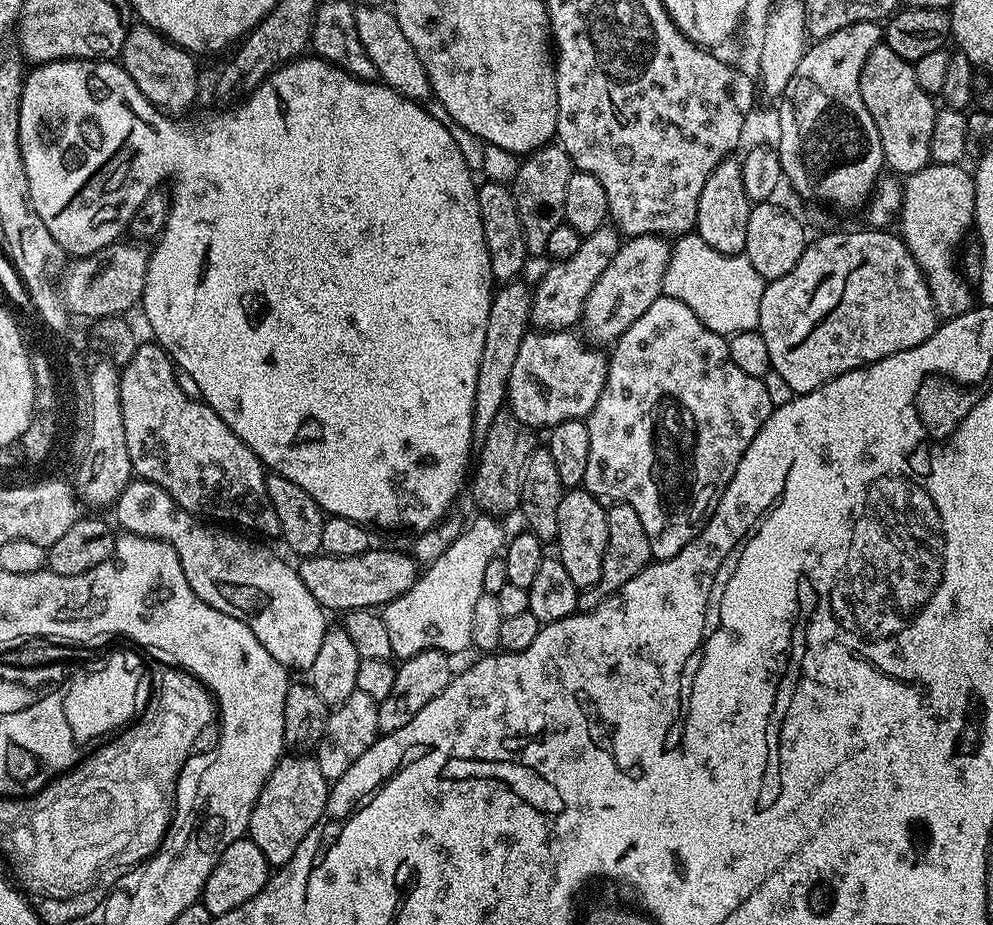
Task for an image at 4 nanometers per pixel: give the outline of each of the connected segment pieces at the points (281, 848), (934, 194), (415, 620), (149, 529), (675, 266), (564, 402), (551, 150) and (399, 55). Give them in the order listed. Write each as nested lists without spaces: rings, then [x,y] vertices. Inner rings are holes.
[[[285,754],[281,756],[278,766],[274,766],[266,786],[262,786],[262,794],[258,794],[258,802],[250,814],[246,833],[247,839],[252,840],[254,846],[258,846],[258,850],[262,850],[262,854],[266,854],[268,863],[273,869],[279,870],[288,864],[290,858],[294,858],[294,850],[298,850],[298,846],[302,846],[302,838],[306,838],[306,834],[310,834],[310,830],[314,830],[314,826],[320,823],[322,814],[328,807],[329,791],[330,782],[323,776],[311,755]]]
[[[933,164],[918,170],[903,181],[904,193],[898,217],[899,235],[910,250],[914,262],[922,270],[924,280],[928,283],[930,298],[934,302],[934,310],[941,321],[953,320],[969,312],[974,307],[974,288],[964,281],[962,273],[956,269],[956,251],[967,232],[971,233],[976,218],[976,181],[973,173],[960,164]]]
[[[480,514],[461,536],[448,544],[448,549],[416,578],[416,585],[406,594],[383,605],[382,615],[386,631],[390,634],[392,656],[407,658],[422,650],[438,650],[455,654],[472,648],[470,621],[474,619],[474,606],[484,590],[483,576],[486,565],[501,555],[506,544],[504,528],[499,519]]]
[[[133,478],[116,500],[114,511],[117,520],[115,523],[120,523],[124,532],[133,532],[136,536],[146,537],[147,540],[165,540],[178,554],[178,562],[182,562],[182,574],[186,574],[186,582],[190,582],[192,593],[202,598],[202,602],[206,602],[214,610],[222,610],[222,614],[230,614],[234,618],[244,620],[246,626],[254,630],[258,642],[262,642],[262,646],[270,650],[270,654],[283,668],[312,669],[326,631],[326,610],[314,598],[314,594],[306,590],[306,582],[302,582],[299,571],[293,565],[291,568],[282,557],[275,556],[268,548],[259,548],[232,532],[223,532],[220,529],[223,527],[213,526],[197,518],[172,500],[170,494],[162,490],[162,486],[149,480]]]
[[[685,234],[672,244],[670,262],[666,266],[663,295],[686,302],[702,323],[708,320],[708,308],[756,308],[762,306],[766,282],[750,266],[747,256],[731,256],[706,246],[695,234]]]
[[[529,330],[522,338],[514,370],[510,370],[506,404],[530,429],[551,430],[558,422],[584,420],[594,410],[606,386],[608,360],[605,353],[603,356],[600,353],[603,351],[589,346],[574,333],[572,330]]]
[[[549,142],[521,159],[520,169],[510,187],[518,202],[518,218],[522,218],[522,234],[526,234],[529,257],[543,257],[550,233],[564,223],[566,185],[570,183],[573,171],[571,158],[556,142]]]
[[[362,4],[356,8],[355,21],[362,46],[365,47],[366,54],[374,64],[379,79],[411,100],[422,102],[429,99],[431,97],[429,76],[426,74],[417,52],[398,25],[395,15],[389,9],[366,7]]]

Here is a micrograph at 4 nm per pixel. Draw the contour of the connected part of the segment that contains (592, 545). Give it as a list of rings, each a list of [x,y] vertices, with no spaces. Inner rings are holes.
[[[583,487],[573,488],[565,491],[562,502],[558,502],[558,534],[554,541],[554,547],[558,551],[558,559],[562,566],[566,566],[566,574],[570,574],[570,579],[574,582],[577,590],[592,588],[602,578],[602,558],[606,554],[606,508],[599,500],[594,499]]]

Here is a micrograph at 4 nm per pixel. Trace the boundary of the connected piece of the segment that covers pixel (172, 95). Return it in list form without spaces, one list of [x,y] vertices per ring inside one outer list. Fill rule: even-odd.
[[[133,23],[124,33],[124,45],[118,57],[119,63],[130,74],[134,86],[155,108],[168,114],[184,112],[196,100],[200,88],[200,76],[196,73],[197,57],[185,48],[179,48],[173,40],[155,32],[146,24]]]

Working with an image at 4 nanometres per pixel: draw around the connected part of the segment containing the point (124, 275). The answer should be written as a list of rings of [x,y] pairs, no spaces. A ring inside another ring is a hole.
[[[117,242],[93,256],[73,259],[65,267],[58,287],[64,304],[73,317],[85,316],[89,322],[97,322],[104,317],[128,314],[132,307],[144,298],[149,253],[135,248],[132,244]]]

